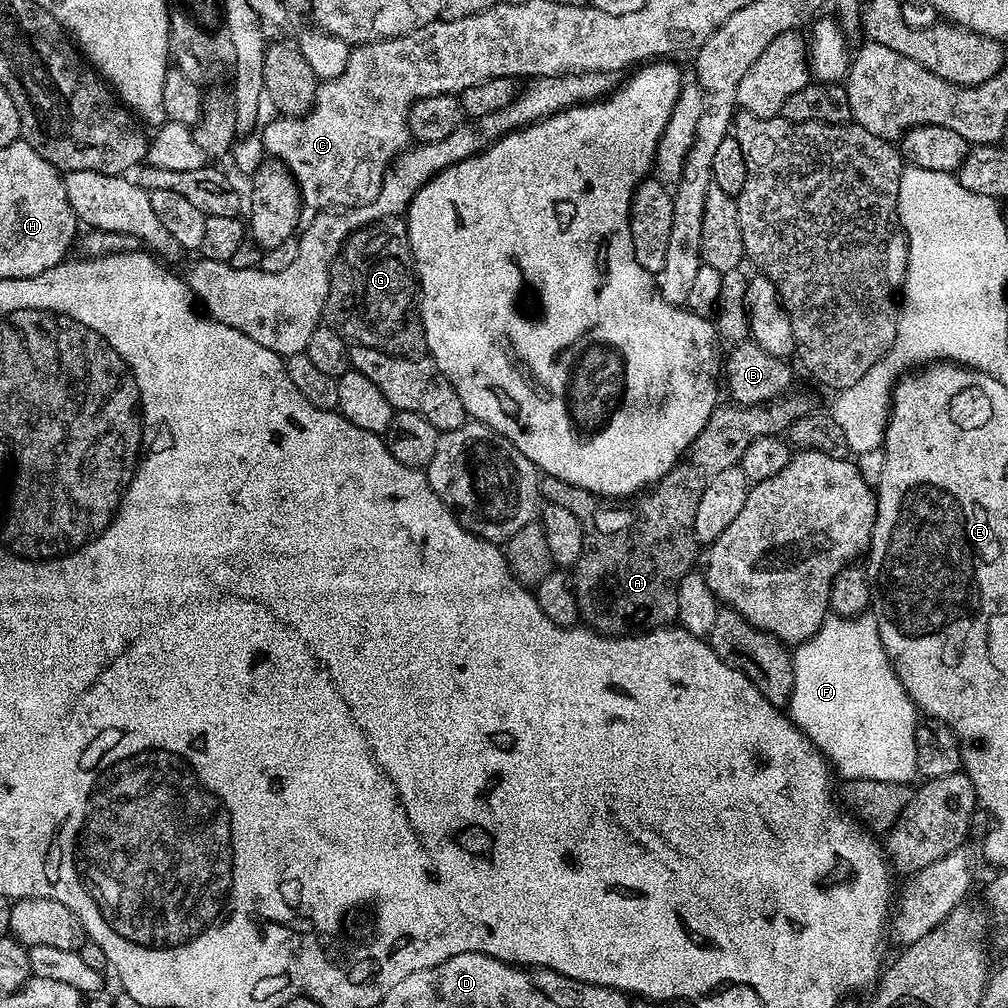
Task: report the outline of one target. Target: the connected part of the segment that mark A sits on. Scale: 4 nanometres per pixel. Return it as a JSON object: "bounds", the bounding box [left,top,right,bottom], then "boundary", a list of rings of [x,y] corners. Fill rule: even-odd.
{"bounds":[540,398,813,634],"boundary":[[[777,398],[767,404],[732,408],[718,406],[680,463],[644,494],[649,496],[641,495],[633,508],[596,508],[598,500],[593,493],[562,478],[540,476],[540,494],[547,503],[566,506],[581,518],[592,516],[586,547],[570,576],[580,620],[587,627],[601,634],[624,634],[629,629],[647,630],[677,623],[678,586],[682,578],[693,571],[695,564],[692,563],[698,549],[694,534],[698,498],[702,498],[702,490],[706,490],[708,480],[714,478],[714,474],[739,465],[750,442],[763,436],[787,433],[795,420],[813,411],[808,400],[788,399]]]}

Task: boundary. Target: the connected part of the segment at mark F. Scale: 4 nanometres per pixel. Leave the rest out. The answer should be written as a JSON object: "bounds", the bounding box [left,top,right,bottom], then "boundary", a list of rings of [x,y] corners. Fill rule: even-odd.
{"bounds":[786,614,918,784],"boundary":[[[871,614],[845,618],[829,615],[823,626],[805,644],[795,645],[792,652],[794,690],[786,705],[787,715],[797,728],[823,752],[829,765],[844,780],[873,780],[912,784],[917,779],[916,730],[918,709],[902,686],[894,666],[888,661],[876,617]]]}

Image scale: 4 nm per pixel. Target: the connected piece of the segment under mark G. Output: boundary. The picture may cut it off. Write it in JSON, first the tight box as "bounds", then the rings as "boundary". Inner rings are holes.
{"bounds":[323,219,425,356],"boundary":[[[403,219],[378,220],[359,232],[353,232],[332,263],[327,293],[323,323],[335,330],[349,345],[374,346],[374,350],[395,356],[418,356],[425,351],[416,266],[412,263],[412,248],[408,245],[408,225]]]}

